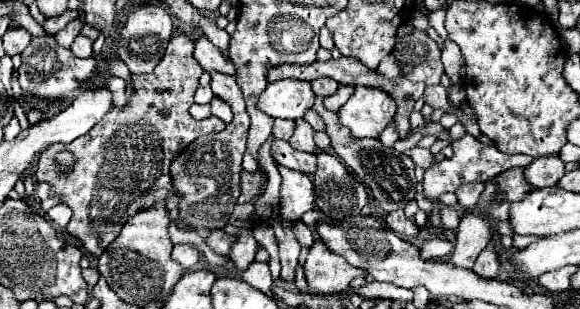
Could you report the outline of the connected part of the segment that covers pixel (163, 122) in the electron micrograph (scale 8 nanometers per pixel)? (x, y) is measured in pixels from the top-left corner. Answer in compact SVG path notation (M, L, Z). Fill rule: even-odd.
M186 34L172 36L164 58L158 62L158 66L154 68L152 74L132 74L130 76L134 96L126 102L124 108L112 108L104 116L104 120L100 120L100 124L96 124L96 128L92 128L88 134L76 138L74 142L70 142L66 146L52 144L40 154L36 172L34 172L34 180L36 180L36 184L46 182L50 186L50 196L60 198L62 204L72 208L74 214L72 214L70 224L66 226L66 234L80 240L82 248L92 258L98 258L106 250L106 246L120 234L120 228L124 226L124 220L128 220L128 216L134 216L138 210L150 208L158 200L168 202L170 218L174 220L176 228L186 230L186 232L190 230L188 224L184 224L184 220L180 218L180 208L178 208L180 194L174 192L170 164L198 136L222 132L226 128L226 124L214 115L211 116L211 119L198 121L188 114L190 106L194 104L198 78L200 78L200 64L194 58L194 40L190 40ZM66 148L76 156L76 164L74 164L74 170L70 172L70 176L62 178L58 174L52 174L52 158Z

